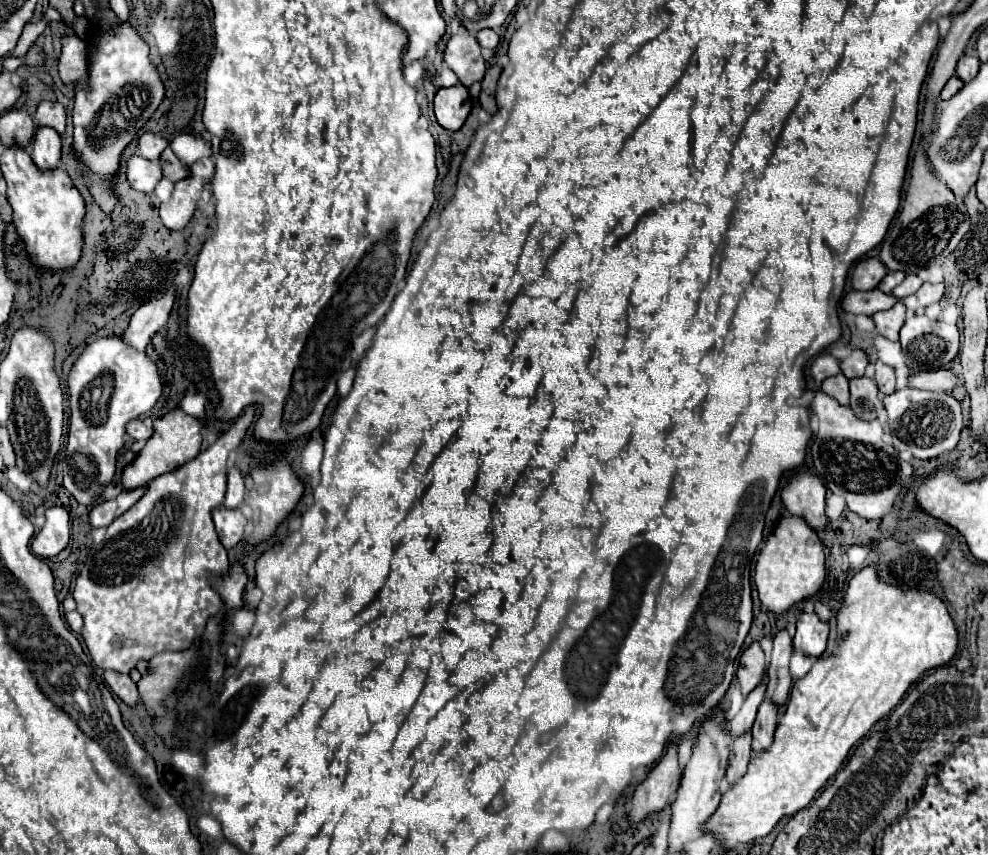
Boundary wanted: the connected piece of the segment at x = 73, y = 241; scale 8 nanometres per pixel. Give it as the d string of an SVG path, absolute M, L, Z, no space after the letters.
M37 128L31 156L21 148L11 148L1 154L1 170L7 182L7 200L13 208L13 224L35 266L41 266L43 270L69 270L83 254L81 222L85 218L85 202L65 168L57 168L61 162L61 136L53 128Z

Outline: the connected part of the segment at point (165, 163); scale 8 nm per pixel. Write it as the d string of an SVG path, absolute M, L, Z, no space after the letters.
M167 148L167 150L161 154L159 162L161 162L161 168L163 168L163 178L167 178L167 180L171 180L171 182L177 182L177 180L181 180L181 178L185 178L185 176L189 174L187 166L183 166L183 164L179 162L179 158L173 154L171 148Z

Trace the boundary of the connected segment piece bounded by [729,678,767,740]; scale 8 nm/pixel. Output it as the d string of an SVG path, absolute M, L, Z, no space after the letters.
M767 678L763 680L761 686L757 686L747 698L745 698L745 704L743 708L739 710L739 714L731 720L731 728L729 728L729 734L733 740L737 740L737 736L741 734L747 734L751 728L753 728L753 722L755 722L755 714L757 714L757 708L759 704L763 702L763 694L765 694L765 684L767 684Z

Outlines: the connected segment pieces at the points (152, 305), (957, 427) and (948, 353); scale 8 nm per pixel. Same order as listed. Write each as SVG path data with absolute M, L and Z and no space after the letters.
M171 288L161 298L141 304L137 312L131 316L129 328L125 330L121 340L127 346L133 346L133 350L145 350L153 334L167 322L173 302L175 302L175 290Z
M907 388L895 390L893 394L885 396L883 404L889 414L889 426L895 448L909 450L915 458L929 460L937 458L939 454L951 452L957 446L963 428L963 416L961 404L951 394L933 394L917 388Z
M909 314L901 328L901 346L905 354L905 364L913 372L947 368L949 362L959 354L959 344L961 344L961 334L959 334L957 324L935 322L923 314Z

